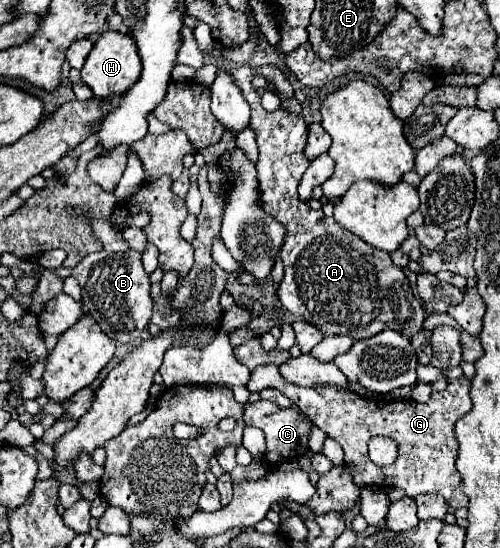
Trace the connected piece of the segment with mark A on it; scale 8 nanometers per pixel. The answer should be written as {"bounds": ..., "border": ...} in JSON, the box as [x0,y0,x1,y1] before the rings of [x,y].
{"bounds":[230,64,426,340],"border":[[[274,64],[258,68],[238,66],[230,68],[230,74],[252,106],[252,128],[260,150],[256,170],[262,208],[286,228],[286,238],[280,250],[284,262],[284,278],[278,286],[280,304],[294,316],[320,328],[324,336],[352,336],[354,340],[366,340],[386,328],[408,338],[420,334],[426,320],[424,306],[414,298],[406,274],[392,262],[390,254],[366,244],[360,236],[336,224],[334,218],[326,218],[322,210],[312,210],[298,198],[296,186],[302,172],[309,166],[304,155],[308,136],[306,122],[302,116],[292,114],[282,106],[274,112],[266,112],[260,102],[262,96],[252,86],[254,76],[264,76],[276,88],[274,94],[278,98],[294,98],[294,88],[288,76]]]}

